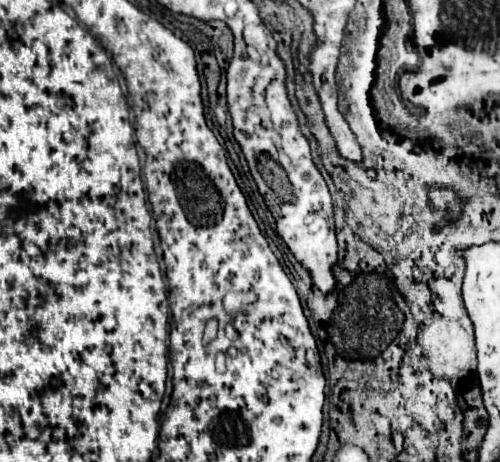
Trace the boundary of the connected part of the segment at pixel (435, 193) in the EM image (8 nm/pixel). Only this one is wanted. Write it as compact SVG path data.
M431 189L429 195L431 195L431 199L433 199L433 203L435 203L437 207L445 207L447 201L451 201L453 191L445 191L445 189Z

